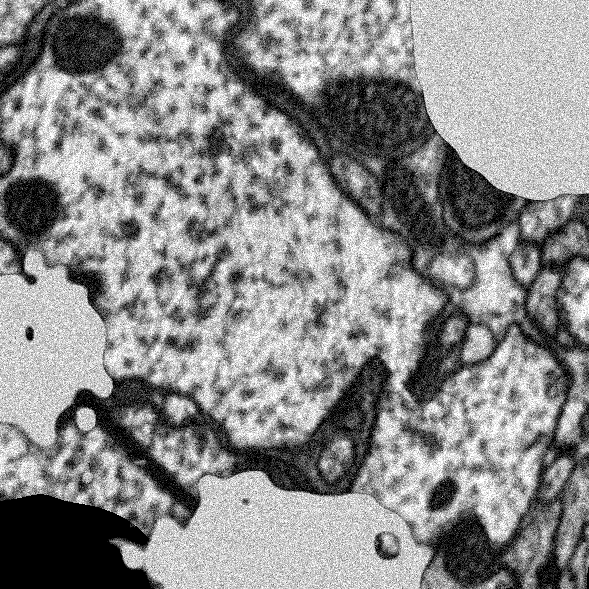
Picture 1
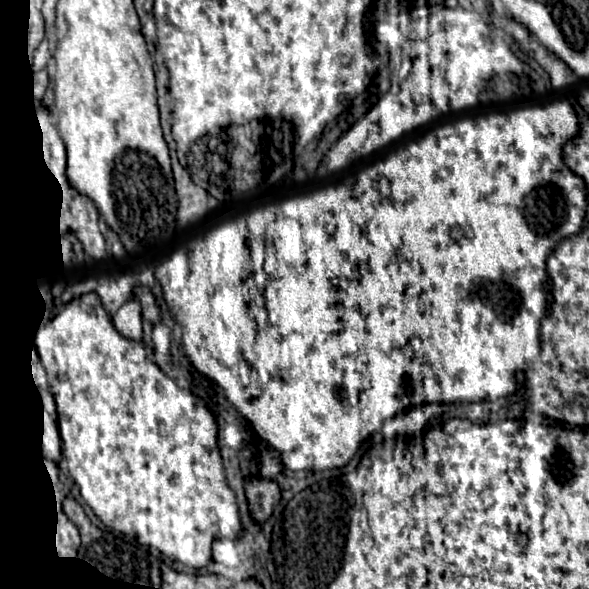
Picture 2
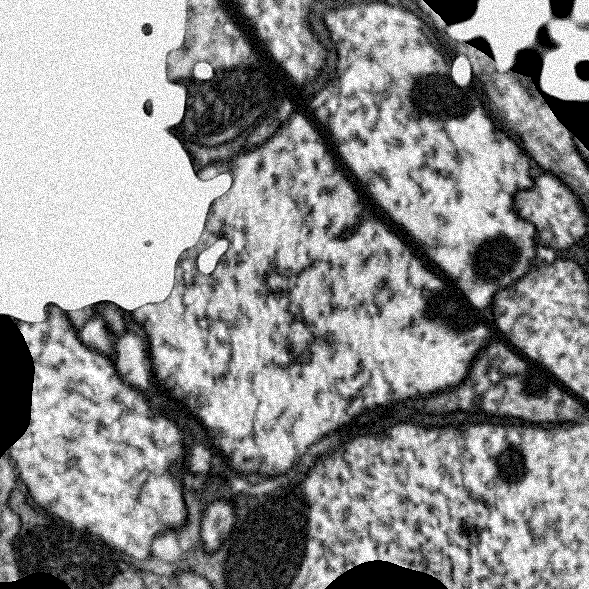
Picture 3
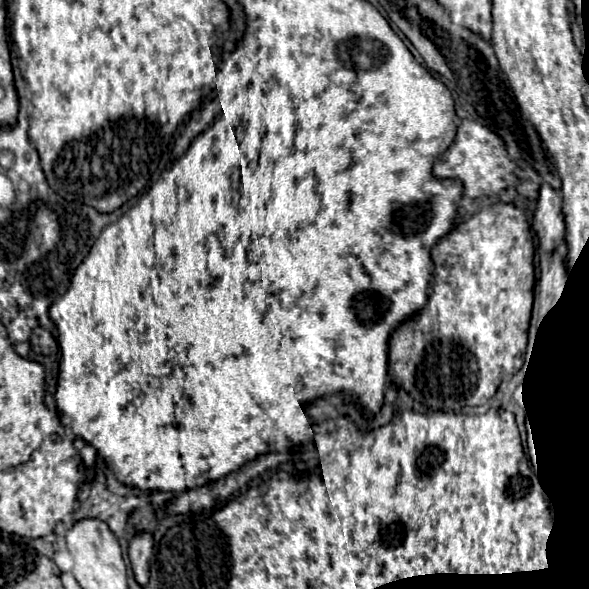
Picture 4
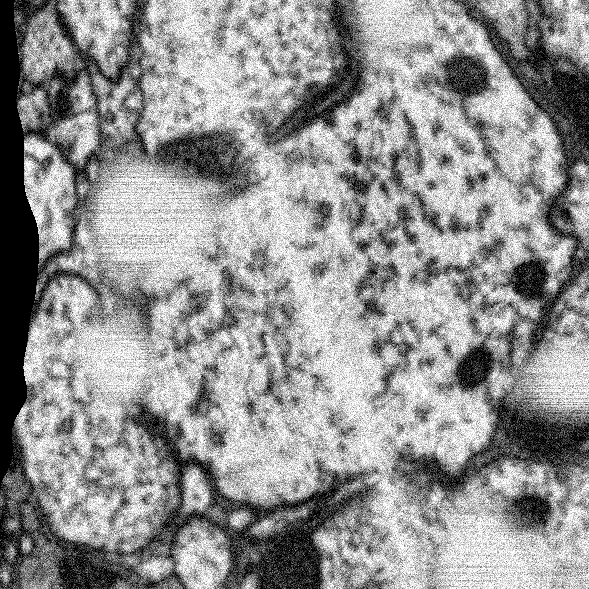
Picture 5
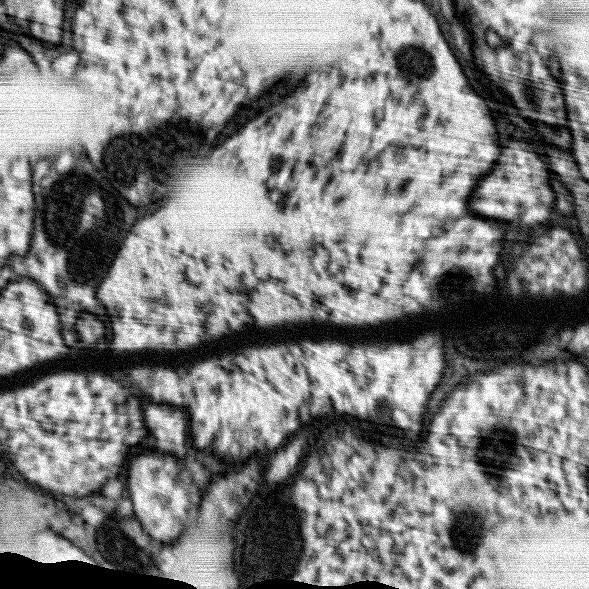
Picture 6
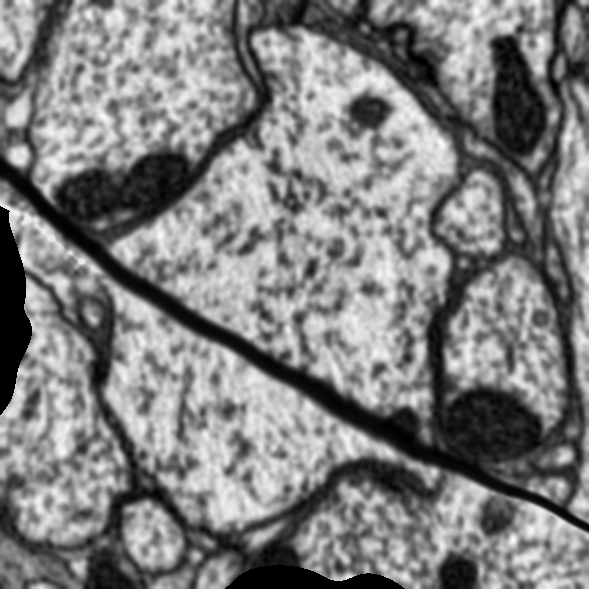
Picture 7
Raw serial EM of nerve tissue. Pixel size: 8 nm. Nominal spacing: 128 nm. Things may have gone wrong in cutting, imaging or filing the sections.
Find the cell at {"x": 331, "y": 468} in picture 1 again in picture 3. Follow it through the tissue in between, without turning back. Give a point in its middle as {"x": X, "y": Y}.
{"x": 219, "y": 517}

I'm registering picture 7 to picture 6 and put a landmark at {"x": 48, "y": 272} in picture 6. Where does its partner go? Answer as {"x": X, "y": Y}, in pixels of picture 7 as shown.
{"x": 45, "y": 268}

